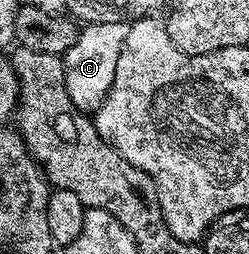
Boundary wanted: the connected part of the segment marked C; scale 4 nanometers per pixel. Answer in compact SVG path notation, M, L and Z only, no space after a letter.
M98 22L97 24L85 23L76 33L74 46L66 50L62 57L64 73L66 74L66 92L70 94L70 102L82 113L95 114L102 106L110 86L114 82L114 70L118 70L118 54L122 54L122 42L128 33L128 24L125 22Z

